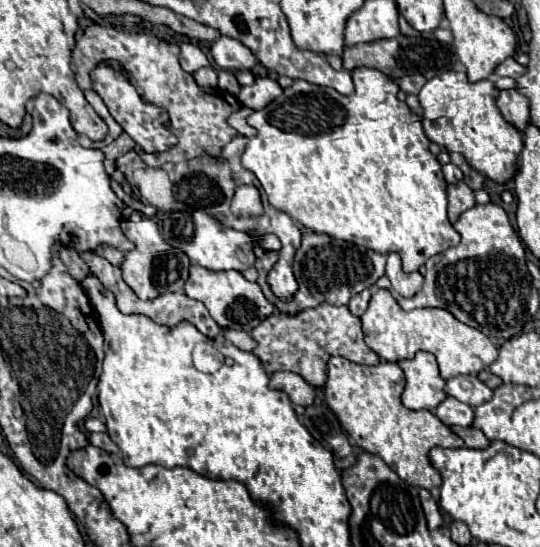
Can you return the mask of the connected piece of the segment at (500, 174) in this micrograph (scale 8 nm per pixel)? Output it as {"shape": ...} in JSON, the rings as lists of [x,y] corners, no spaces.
{"shape":[[[443,71],[425,83],[417,97],[423,107],[425,135],[433,143],[445,147],[449,153],[461,153],[479,173],[497,183],[505,183],[515,173],[517,157],[523,149],[523,137],[501,117],[495,105],[497,95],[499,91],[489,79],[469,83],[465,73]]]}

